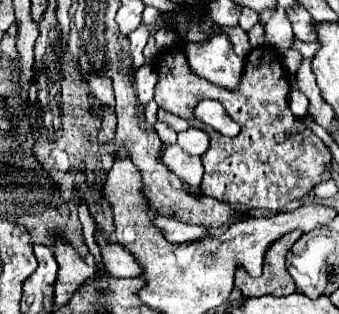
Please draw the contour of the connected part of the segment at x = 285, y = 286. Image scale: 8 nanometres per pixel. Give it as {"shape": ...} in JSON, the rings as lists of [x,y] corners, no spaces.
{"shape":[[[293,230],[281,238],[277,238],[277,242],[273,242],[263,258],[263,274],[259,278],[251,278],[247,272],[243,272],[243,268],[235,272],[235,288],[241,290],[243,296],[253,298],[253,296],[287,296],[295,292],[295,282],[289,278],[287,272],[287,264],[285,264],[285,256],[289,252],[289,248],[295,244],[295,240],[301,236],[301,230]]]}

